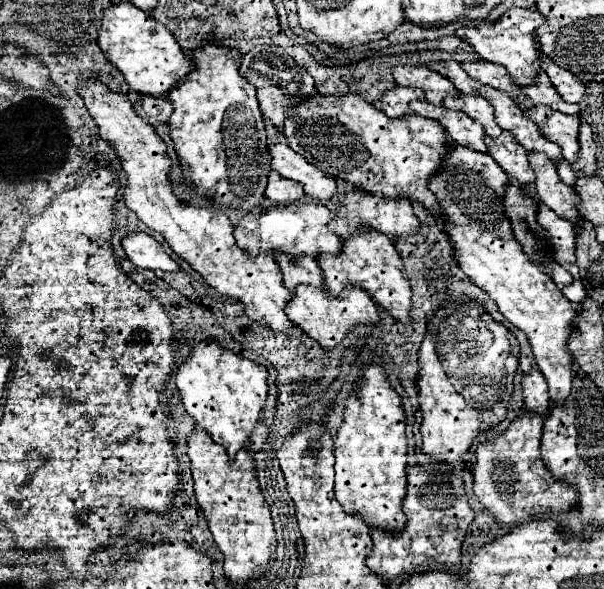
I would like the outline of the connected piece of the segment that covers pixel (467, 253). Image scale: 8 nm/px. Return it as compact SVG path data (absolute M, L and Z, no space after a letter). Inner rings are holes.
M453 140L447 142L447 150L449 152L441 160L441 166L433 178L429 178L429 190L439 200L445 236L451 242L453 258L467 278L497 302L501 314L525 332L535 362L549 384L551 402L565 402L571 382L577 376L573 370L573 358L565 350L577 310L555 286L551 276L541 272L539 266L527 258L517 242L503 206L511 182L509 174L505 174L489 154L469 150Z

